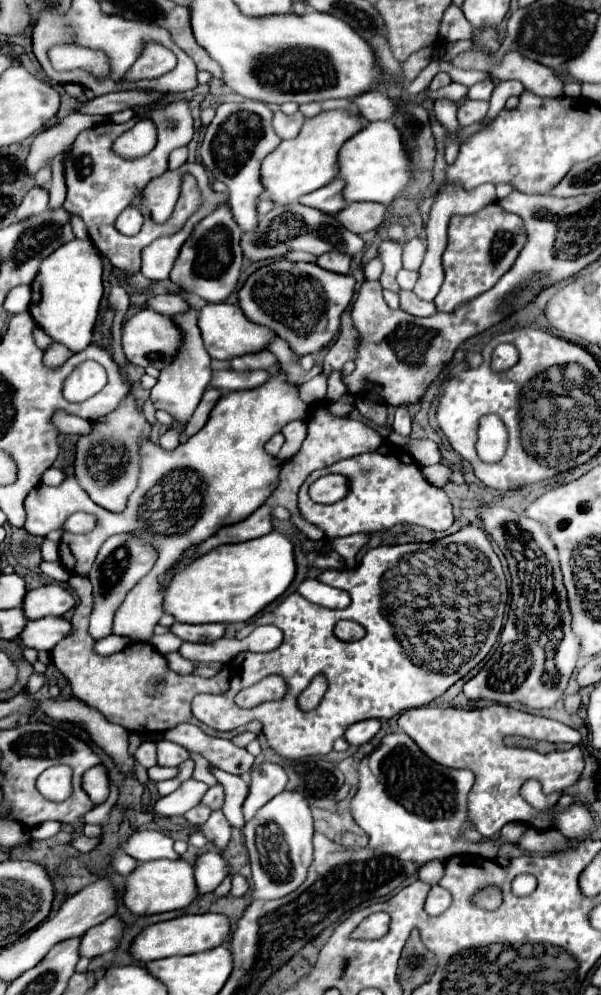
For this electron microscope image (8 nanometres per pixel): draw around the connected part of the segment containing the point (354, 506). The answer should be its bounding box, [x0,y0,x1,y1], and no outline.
[299,441,453,538]

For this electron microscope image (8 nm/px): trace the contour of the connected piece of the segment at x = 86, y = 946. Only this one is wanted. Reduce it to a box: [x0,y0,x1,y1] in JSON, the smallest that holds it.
[79,917,123,957]

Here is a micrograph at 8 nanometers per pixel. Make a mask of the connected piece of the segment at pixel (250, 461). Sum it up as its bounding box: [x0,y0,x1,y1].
[25,369,309,641]

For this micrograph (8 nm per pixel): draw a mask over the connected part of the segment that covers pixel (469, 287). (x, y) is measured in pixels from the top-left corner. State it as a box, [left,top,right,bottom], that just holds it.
[435,203,527,311]

